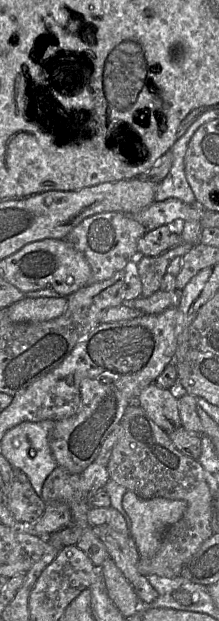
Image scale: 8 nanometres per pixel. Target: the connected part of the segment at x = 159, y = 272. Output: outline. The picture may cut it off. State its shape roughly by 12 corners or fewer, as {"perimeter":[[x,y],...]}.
{"perimeter":[[180,243],[159,256],[138,256],[142,298],[160,290],[170,262],[197,244]]}

